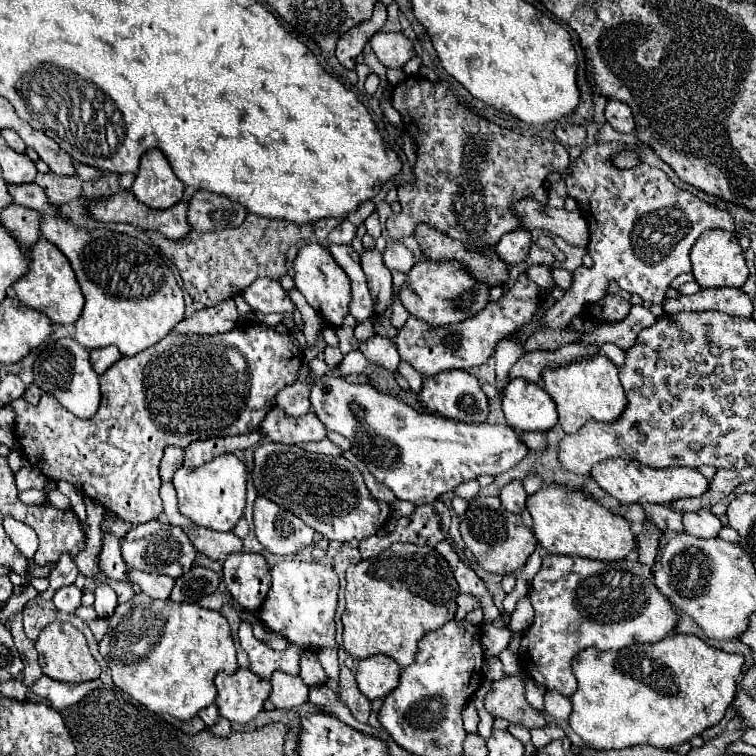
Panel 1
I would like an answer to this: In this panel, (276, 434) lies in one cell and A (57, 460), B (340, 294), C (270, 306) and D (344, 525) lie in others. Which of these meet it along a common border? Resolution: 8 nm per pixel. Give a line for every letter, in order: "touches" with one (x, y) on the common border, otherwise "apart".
A: touches (264, 417)
B: apart
C: apart
D: touches (284, 443)

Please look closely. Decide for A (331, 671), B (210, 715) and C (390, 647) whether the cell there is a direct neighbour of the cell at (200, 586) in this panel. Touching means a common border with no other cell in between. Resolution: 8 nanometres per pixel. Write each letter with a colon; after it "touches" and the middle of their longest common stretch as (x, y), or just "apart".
A: apart
B: apart
C: apart

